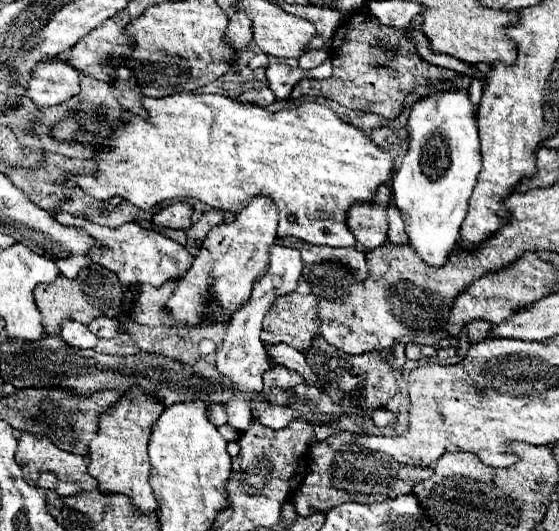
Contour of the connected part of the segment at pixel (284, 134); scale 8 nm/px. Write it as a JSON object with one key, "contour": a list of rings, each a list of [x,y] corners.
{"contour":[[[172,94],[172,96],[164,96],[164,98],[148,98],[148,96],[140,96],[140,102],[146,110],[146,120],[130,110],[122,110],[116,128],[110,132],[110,136],[106,138],[108,144],[98,146],[98,144],[88,144],[92,148],[92,156],[88,158],[90,162],[94,162],[94,170],[88,174],[72,174],[66,172],[66,180],[74,182],[84,194],[96,198],[96,200],[108,200],[112,196],[122,196],[126,200],[130,200],[134,206],[138,208],[152,208],[162,200],[184,200],[184,198],[196,198],[200,202],[210,204],[216,210],[232,210],[234,214],[238,214],[248,200],[252,200],[254,196],[270,196],[280,210],[280,224],[278,224],[278,236],[290,236],[290,238],[298,238],[310,244],[320,244],[320,246],[354,246],[354,236],[348,228],[346,216],[352,204],[356,202],[368,202],[372,200],[376,188],[380,184],[386,184],[390,180],[390,170],[394,168],[392,158],[380,150],[378,146],[374,146],[366,134],[346,122],[342,122],[328,106],[316,104],[316,102],[304,102],[296,108],[282,108],[278,112],[268,112],[266,108],[258,106],[258,104],[246,104],[246,102],[238,102],[236,98],[224,96],[224,94]]]}

